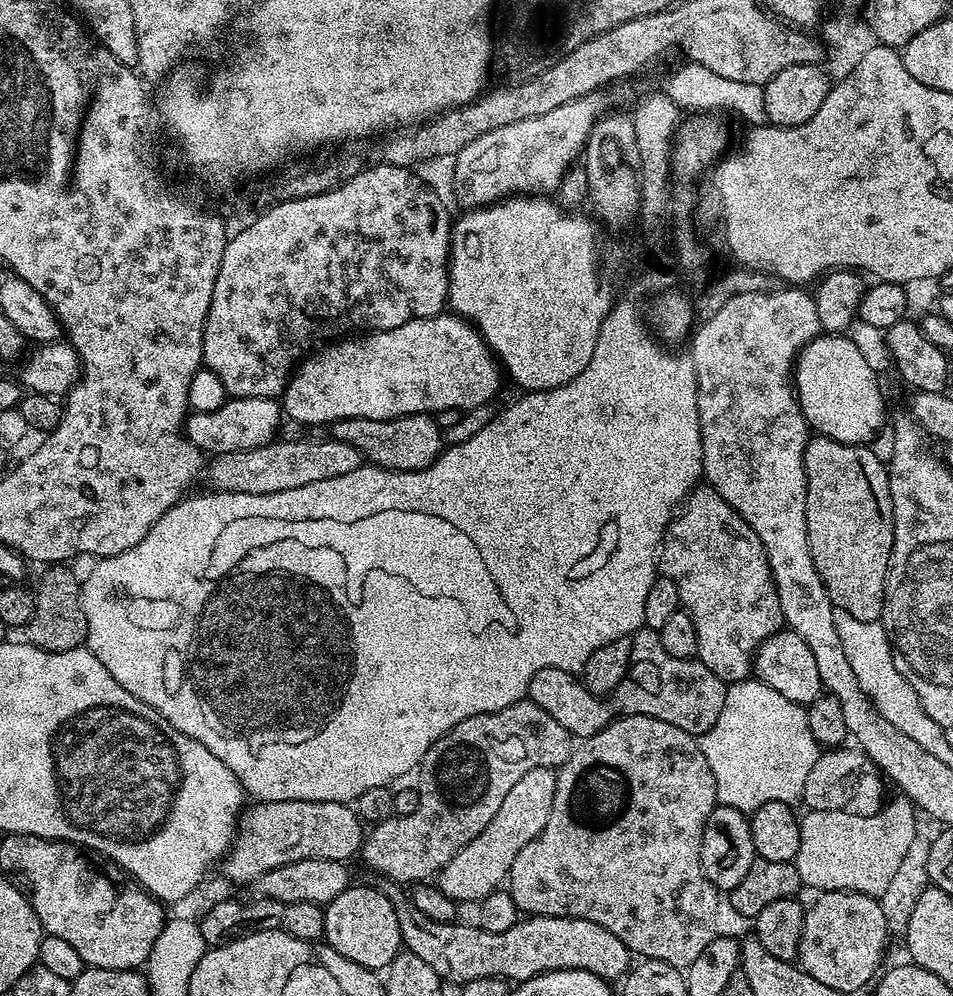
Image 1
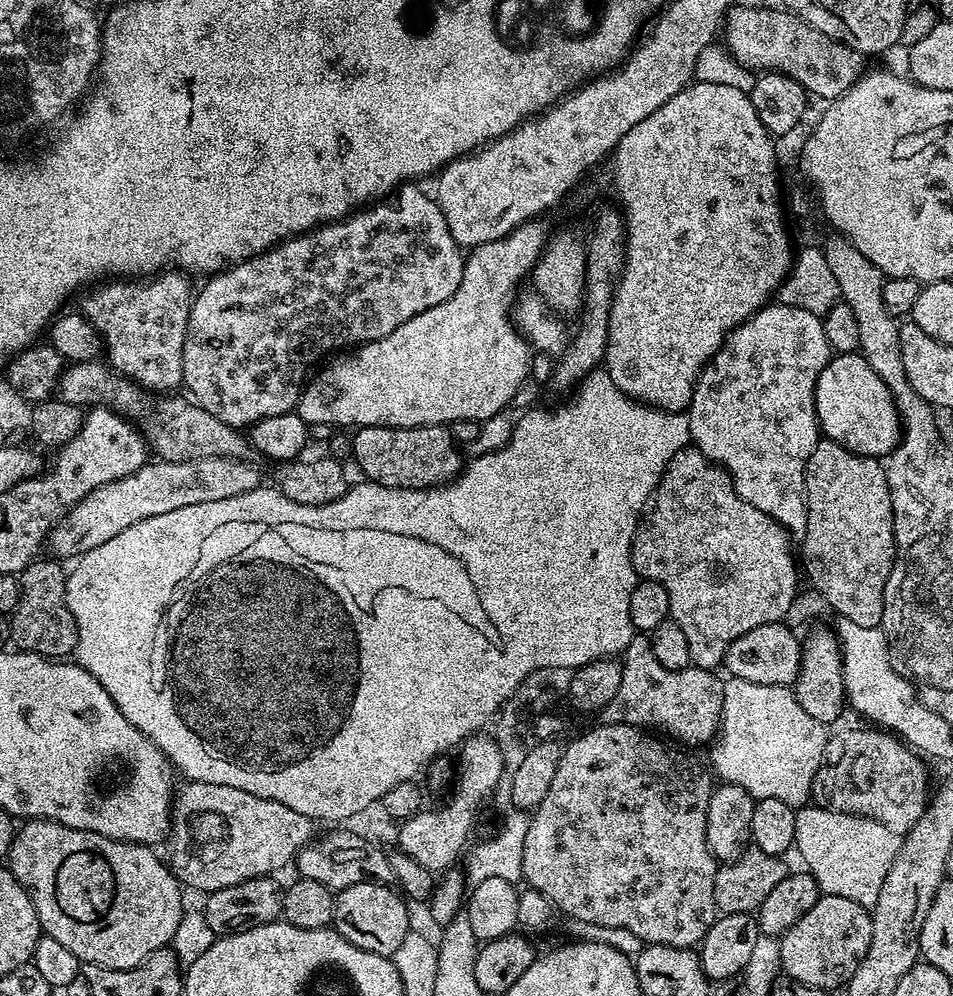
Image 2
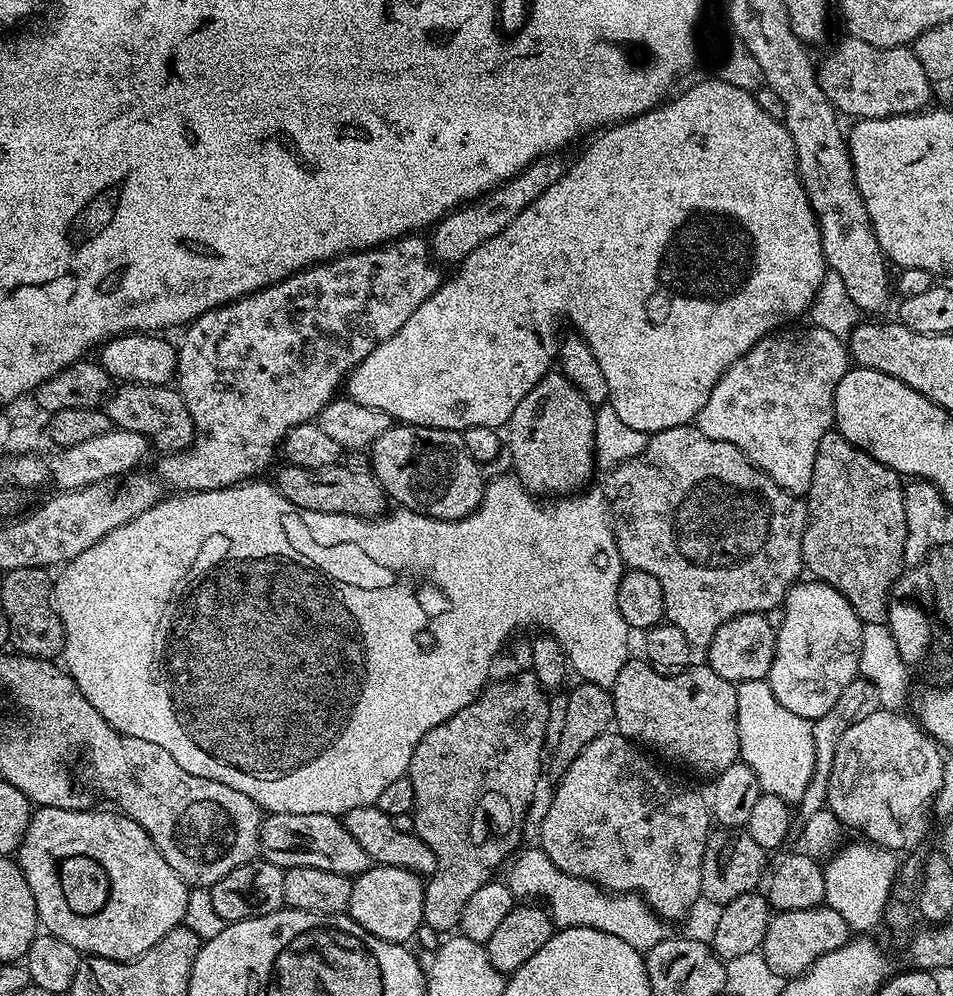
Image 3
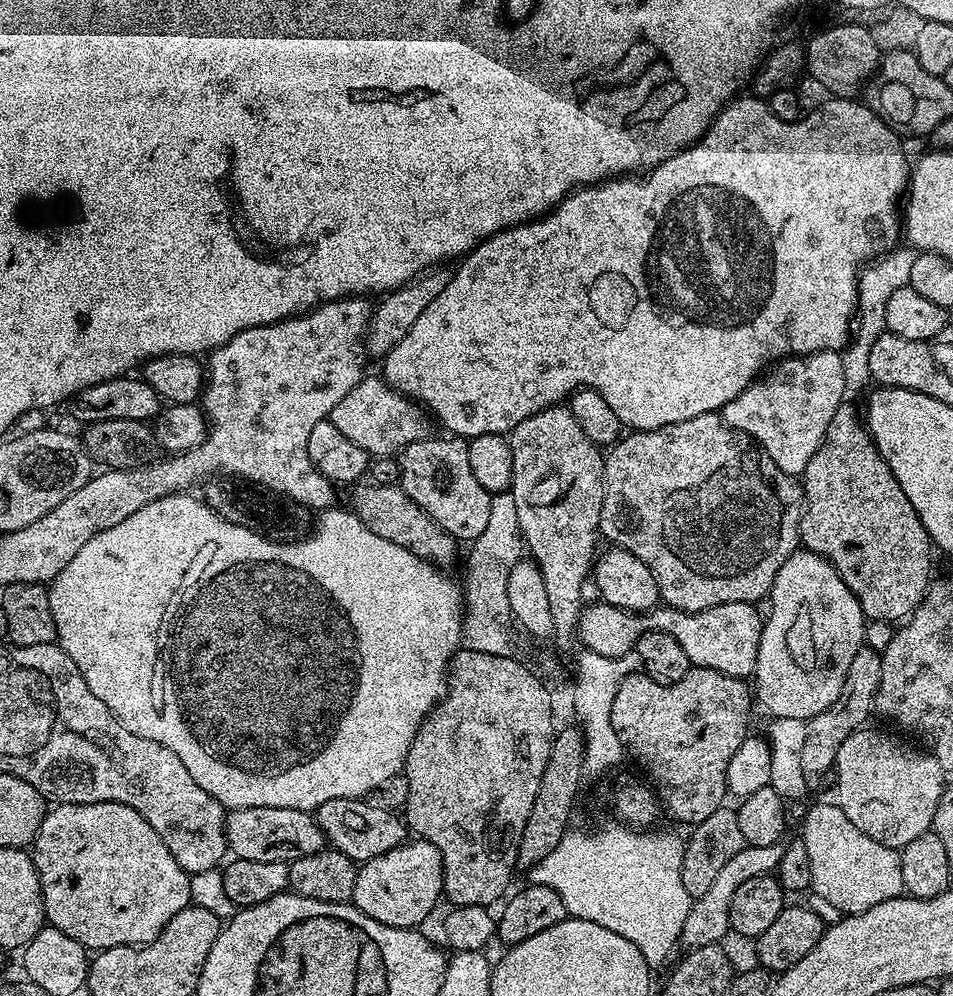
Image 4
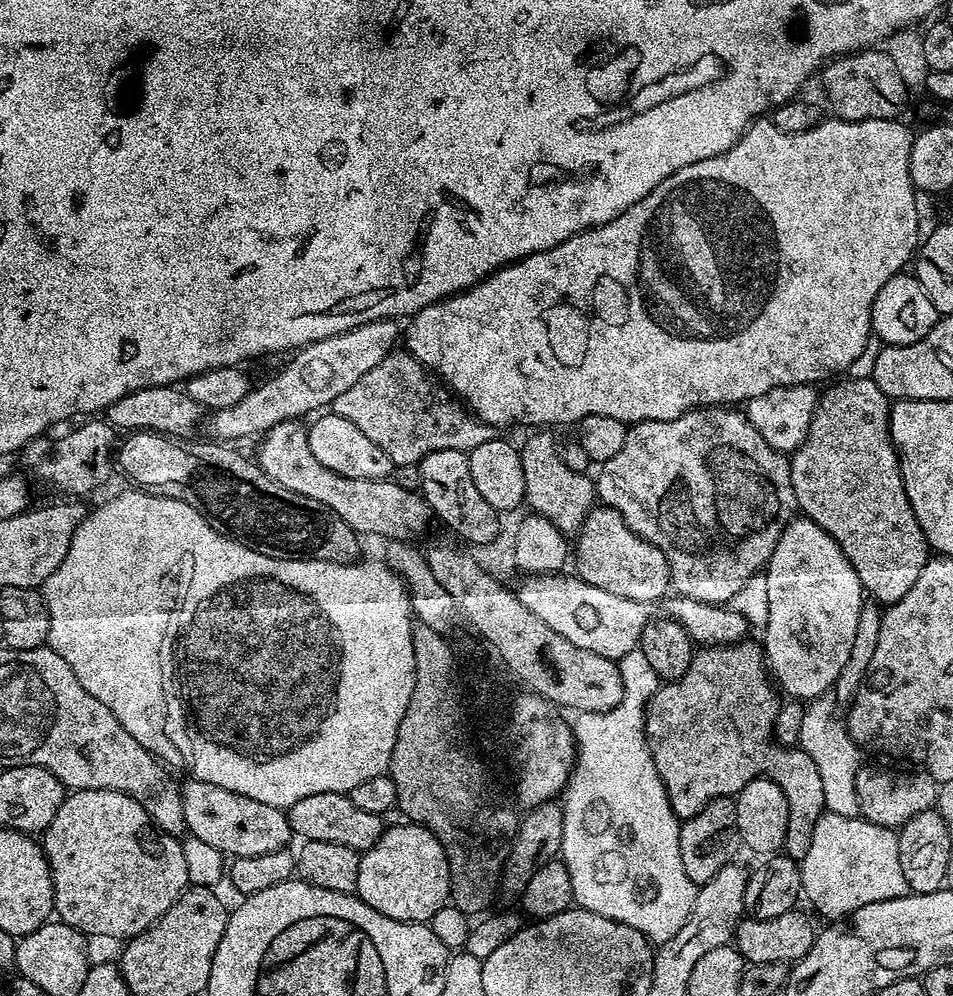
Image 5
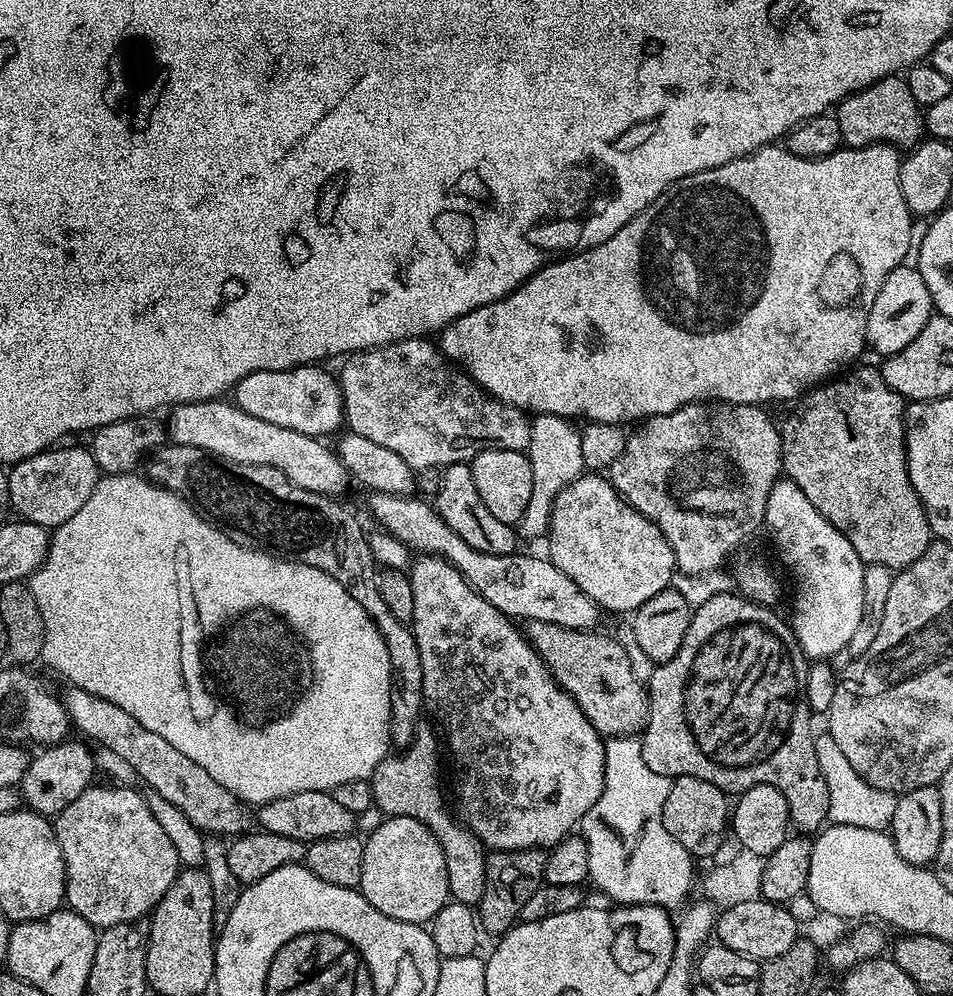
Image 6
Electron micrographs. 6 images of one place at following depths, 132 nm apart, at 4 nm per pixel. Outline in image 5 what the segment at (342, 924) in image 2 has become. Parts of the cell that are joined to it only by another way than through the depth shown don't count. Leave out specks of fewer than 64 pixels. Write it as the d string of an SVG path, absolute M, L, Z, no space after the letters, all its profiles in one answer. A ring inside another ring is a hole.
M403 822L385 827L384 833L360 857L358 866L358 886L355 895L359 896L366 906L386 914L386 918L394 918L407 924L422 924L431 921L440 908L445 907L450 900L452 887L452 871L448 868L448 855L442 850L442 842L430 834L421 824Z

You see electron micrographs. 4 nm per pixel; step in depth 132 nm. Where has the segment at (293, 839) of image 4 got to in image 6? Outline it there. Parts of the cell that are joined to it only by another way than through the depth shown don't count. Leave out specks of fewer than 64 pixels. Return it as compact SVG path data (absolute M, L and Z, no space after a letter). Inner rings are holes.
M71 686L62 692L64 709L68 712L71 725L81 732L81 737L89 741L97 740L104 748L109 748L120 760L125 760L156 793L170 804L176 806L189 818L191 823L202 833L210 836L233 837L241 835L246 829L246 812L241 799L236 797L213 777L194 759L189 758L182 750L177 750L166 738L151 733L136 718L126 714L122 706L114 706L114 702L106 702L106 698L98 698L98 694L90 694L90 690L82 690Z

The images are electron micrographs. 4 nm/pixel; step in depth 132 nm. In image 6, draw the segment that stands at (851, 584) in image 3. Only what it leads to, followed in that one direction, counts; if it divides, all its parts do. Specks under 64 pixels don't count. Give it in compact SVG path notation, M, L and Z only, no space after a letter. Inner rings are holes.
M856 366L811 389L796 406L782 423L783 475L810 498L822 518L846 534L850 546L854 546L865 564L881 564L893 570L910 566L933 543L934 537L908 473L904 397L886 386L875 367Z

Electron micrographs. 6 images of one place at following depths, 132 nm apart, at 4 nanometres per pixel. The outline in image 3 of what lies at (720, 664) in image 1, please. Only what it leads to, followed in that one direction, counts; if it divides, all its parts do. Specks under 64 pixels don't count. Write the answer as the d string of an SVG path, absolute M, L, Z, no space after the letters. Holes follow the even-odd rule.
M683 424L651 433L648 436L647 446L638 455L629 460L623 460L609 472L612 473L608 476L606 495L608 507L612 510L612 532L616 536L618 554L629 569L637 568L646 574L654 574L654 578L658 578L664 599L664 620L678 626L678 630L682 630L682 634L686 634L693 649L707 649L718 626L722 626L730 618L751 612L768 614L771 613L771 608L779 609L792 585L801 579L804 568L802 538L804 528L808 525L807 503L801 497L782 490L782 486L778 486L778 482L774 482L774 478L770 478L763 470L749 462L747 454L738 446L734 446L730 442L706 438L706 434L702 434L699 428L692 424Z

